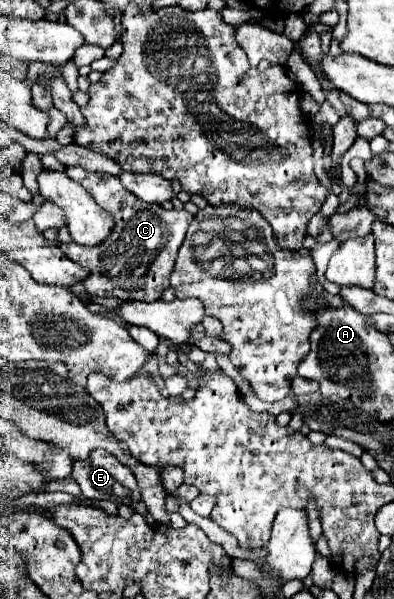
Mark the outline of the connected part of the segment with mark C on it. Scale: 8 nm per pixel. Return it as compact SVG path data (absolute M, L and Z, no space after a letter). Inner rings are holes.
M68 167L68 177L80 183L94 199L114 215L116 227L110 237L96 245L84 247L78 243L60 243L60 249L78 265L90 269L90 277L84 281L84 289L96 297L118 297L128 301L156 301L170 287L170 273L176 263L176 253L186 237L186 229L192 215L176 209L164 209L156 203L144 203L136 195L128 193L118 177L84 171L82 167Z

